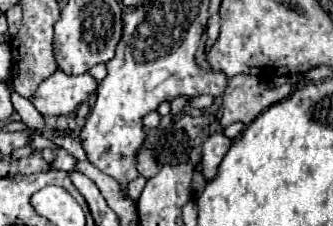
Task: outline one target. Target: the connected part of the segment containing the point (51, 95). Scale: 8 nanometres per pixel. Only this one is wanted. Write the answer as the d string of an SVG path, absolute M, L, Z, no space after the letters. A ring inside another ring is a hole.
M57 70L39 84L31 102L43 116L63 116L73 114L77 106L87 102L95 90L97 80L91 74L71 76Z

